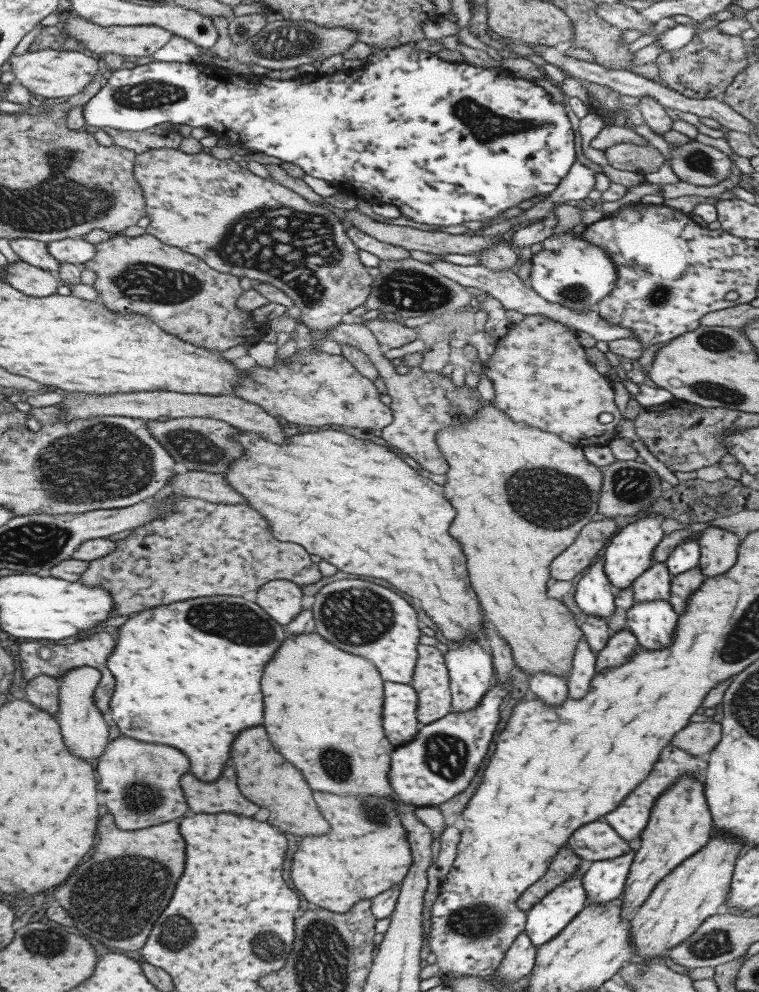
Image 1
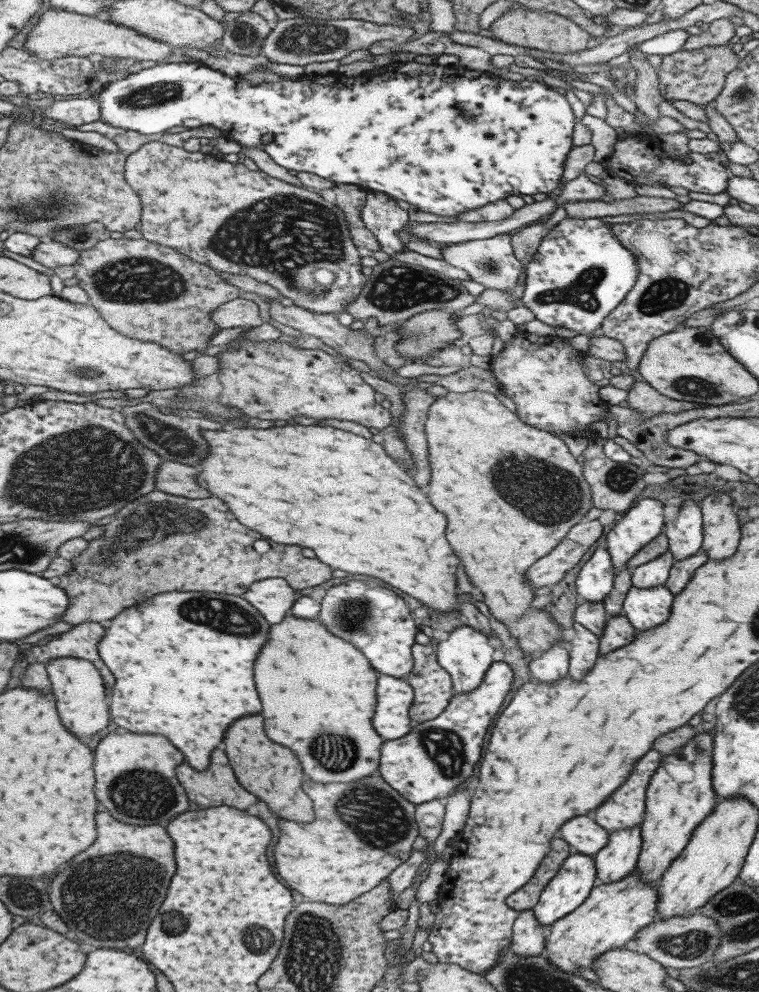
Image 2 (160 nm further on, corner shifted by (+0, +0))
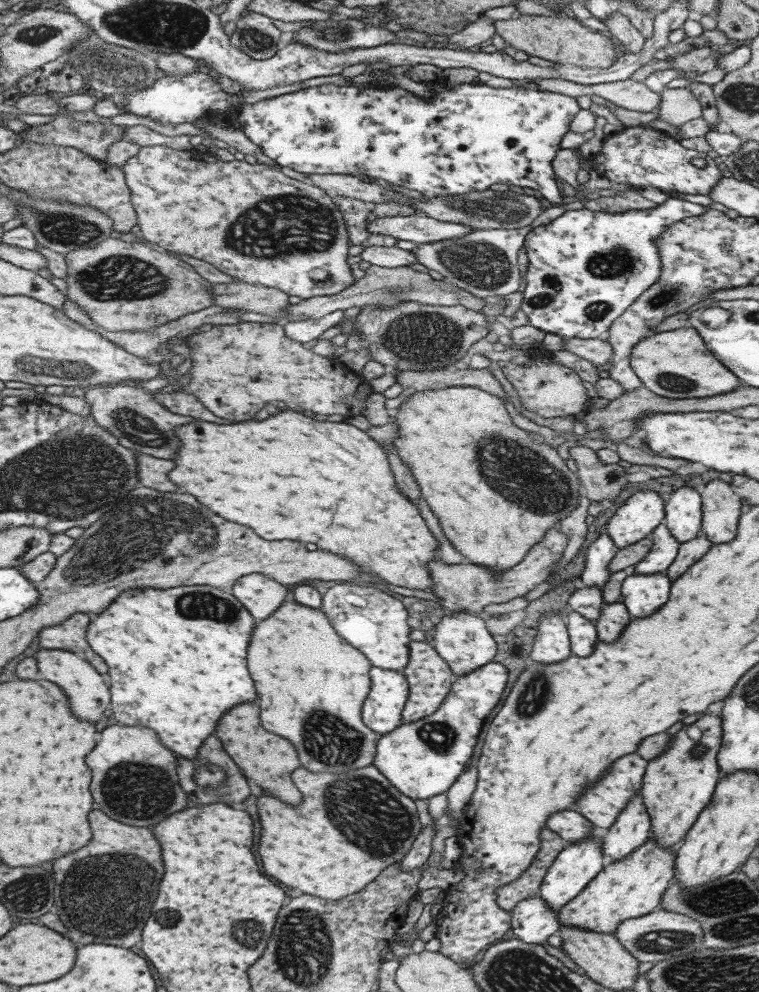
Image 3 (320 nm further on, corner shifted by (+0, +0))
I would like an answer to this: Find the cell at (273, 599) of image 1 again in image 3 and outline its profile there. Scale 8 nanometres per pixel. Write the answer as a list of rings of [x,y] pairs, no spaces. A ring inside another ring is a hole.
[[[245,574],[230,588],[232,596],[257,620],[263,620],[263,614],[269,614],[273,608],[283,604],[285,592],[282,584],[259,574]]]

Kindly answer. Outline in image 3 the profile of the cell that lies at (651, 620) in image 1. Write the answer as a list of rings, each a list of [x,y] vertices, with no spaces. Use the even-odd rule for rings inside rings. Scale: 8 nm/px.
[[[663,572],[627,575],[620,584],[621,601],[631,618],[657,612],[669,600],[670,580]]]

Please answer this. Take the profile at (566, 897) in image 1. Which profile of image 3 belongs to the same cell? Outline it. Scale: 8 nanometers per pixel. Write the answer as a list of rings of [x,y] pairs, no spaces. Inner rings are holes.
[[[587,837],[568,847],[562,848],[561,852],[553,859],[553,862],[546,868],[537,894],[555,911],[567,904],[574,896],[577,896],[582,888],[602,869],[606,863],[602,853],[602,842],[597,837]]]

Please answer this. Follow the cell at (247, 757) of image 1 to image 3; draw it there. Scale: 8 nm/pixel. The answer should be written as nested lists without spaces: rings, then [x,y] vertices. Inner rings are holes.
[[[237,704],[229,708],[215,726],[215,736],[221,740],[223,750],[231,756],[231,760],[239,766],[245,778],[251,778],[255,786],[269,792],[269,796],[277,796],[279,800],[297,806],[301,796],[297,788],[289,780],[289,772],[299,766],[295,748],[281,736],[273,736],[259,724],[259,708],[257,704]]]

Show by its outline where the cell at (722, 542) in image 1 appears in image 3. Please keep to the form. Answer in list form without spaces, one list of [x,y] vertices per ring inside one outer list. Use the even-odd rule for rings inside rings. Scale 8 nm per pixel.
[[[711,480],[698,490],[701,500],[700,533],[710,545],[729,543],[735,538],[741,501],[730,484]]]

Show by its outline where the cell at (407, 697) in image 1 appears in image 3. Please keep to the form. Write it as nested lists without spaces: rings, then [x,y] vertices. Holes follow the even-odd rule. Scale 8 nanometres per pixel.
[[[371,667],[368,670],[370,687],[360,708],[363,724],[378,735],[391,732],[401,724],[401,713],[407,706],[408,684],[401,672]]]

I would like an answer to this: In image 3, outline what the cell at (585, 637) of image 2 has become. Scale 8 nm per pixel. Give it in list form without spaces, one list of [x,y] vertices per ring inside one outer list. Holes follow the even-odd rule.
[[[571,611],[566,614],[564,625],[568,632],[571,654],[580,657],[587,656],[598,640],[593,621],[583,618],[578,612]]]

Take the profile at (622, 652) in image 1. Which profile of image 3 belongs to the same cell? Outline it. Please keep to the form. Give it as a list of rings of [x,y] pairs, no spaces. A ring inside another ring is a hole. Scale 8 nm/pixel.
[[[620,602],[601,606],[601,612],[593,620],[594,629],[599,641],[609,643],[614,641],[622,628],[630,621],[631,616]]]

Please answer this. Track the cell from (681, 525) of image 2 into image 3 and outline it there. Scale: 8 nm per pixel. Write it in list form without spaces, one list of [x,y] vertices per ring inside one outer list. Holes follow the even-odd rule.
[[[683,486],[671,492],[667,504],[664,504],[665,528],[683,544],[700,534],[701,500],[698,490]]]

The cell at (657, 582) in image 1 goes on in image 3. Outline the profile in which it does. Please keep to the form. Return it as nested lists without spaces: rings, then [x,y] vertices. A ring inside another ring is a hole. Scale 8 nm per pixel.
[[[662,520],[657,528],[647,537],[651,539],[653,546],[641,557],[641,560],[634,564],[633,574],[650,575],[656,572],[663,573],[675,558],[679,544],[677,540],[665,528]]]

